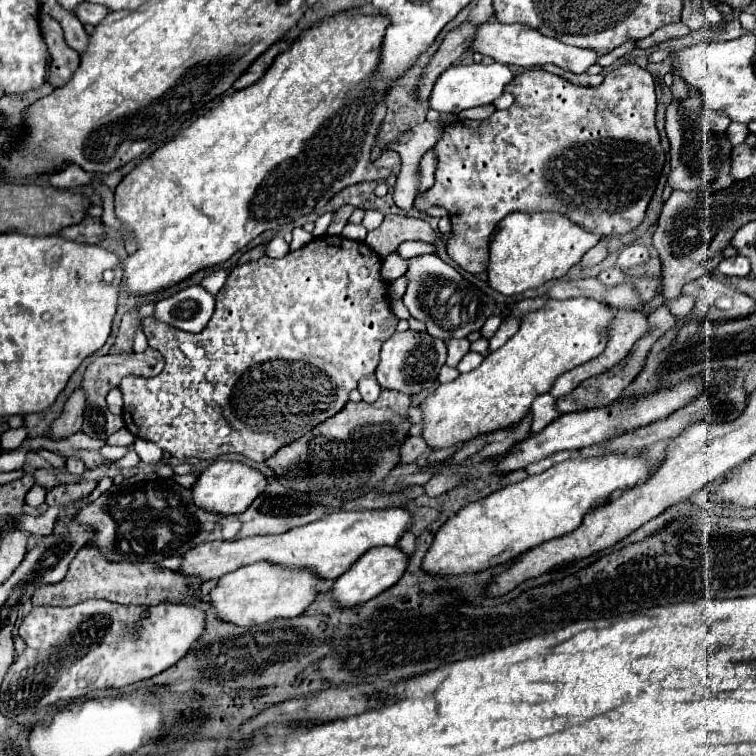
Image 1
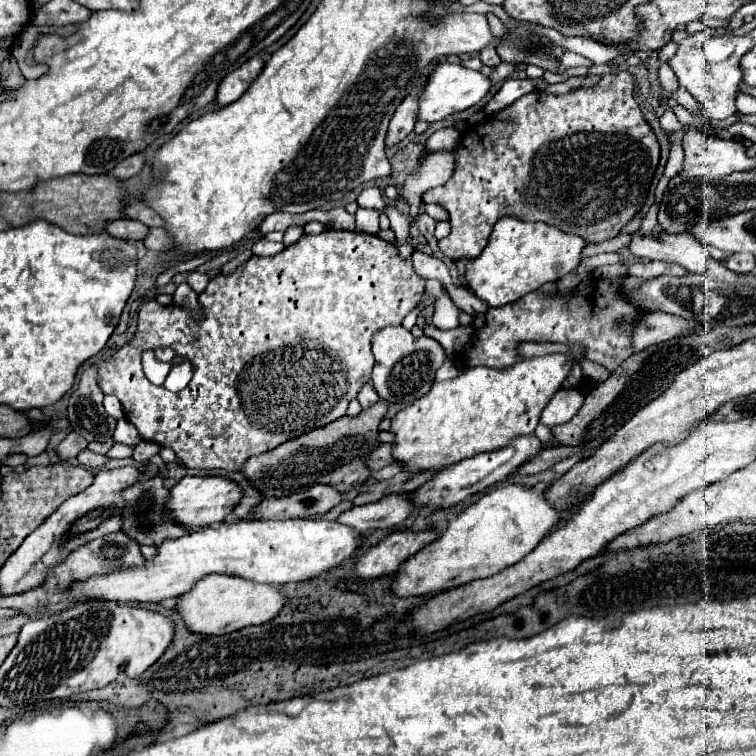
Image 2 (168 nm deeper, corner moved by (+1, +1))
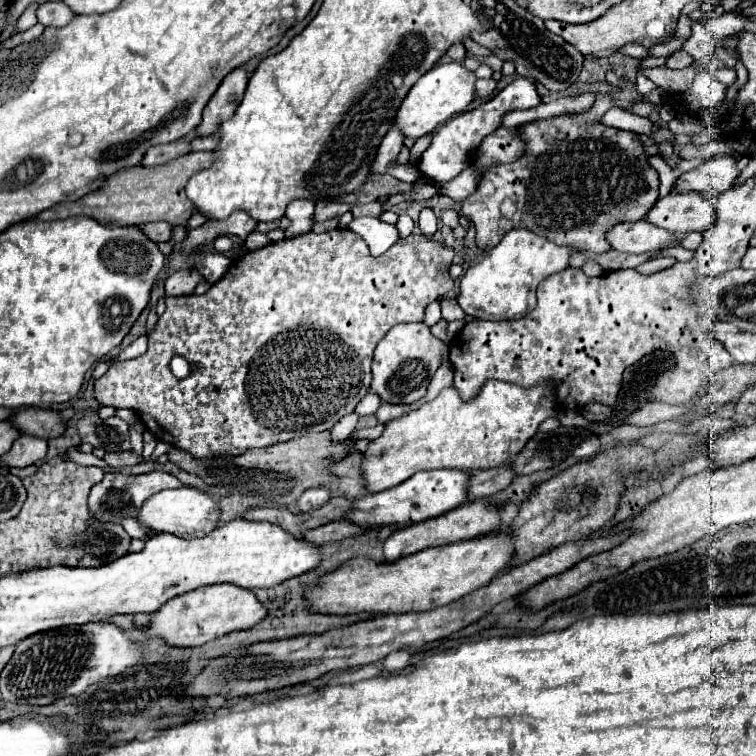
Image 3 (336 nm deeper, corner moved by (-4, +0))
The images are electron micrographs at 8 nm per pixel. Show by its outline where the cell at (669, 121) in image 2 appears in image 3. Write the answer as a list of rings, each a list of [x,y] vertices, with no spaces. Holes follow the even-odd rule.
[[[717,156],[707,160],[703,166],[697,166],[695,170],[685,172],[677,184],[677,192],[725,192],[731,188],[733,180],[739,176],[739,170],[735,168],[735,158],[733,156]]]

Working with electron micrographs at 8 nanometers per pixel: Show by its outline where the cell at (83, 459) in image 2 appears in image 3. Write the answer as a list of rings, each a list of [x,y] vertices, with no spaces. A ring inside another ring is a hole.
[[[121,452],[121,454],[105,454],[103,458],[109,466],[135,466],[139,462],[143,462],[143,456],[141,454],[135,454],[135,452]]]

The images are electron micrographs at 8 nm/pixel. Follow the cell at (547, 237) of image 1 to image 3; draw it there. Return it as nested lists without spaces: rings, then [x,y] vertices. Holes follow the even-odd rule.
[[[511,230],[491,250],[479,254],[459,284],[457,302],[465,314],[479,320],[513,320],[535,308],[535,290],[547,276],[569,266],[571,248],[555,246],[529,230]]]

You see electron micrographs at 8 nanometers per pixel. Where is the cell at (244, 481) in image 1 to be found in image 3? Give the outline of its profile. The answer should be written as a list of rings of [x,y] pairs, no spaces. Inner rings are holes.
[[[183,486],[177,490],[161,490],[159,494],[151,496],[147,504],[141,506],[137,514],[137,522],[143,524],[145,528],[153,532],[167,532],[175,534],[179,538],[199,538],[207,536],[219,520],[219,506],[215,500],[211,500],[205,492],[193,488],[193,486]]]

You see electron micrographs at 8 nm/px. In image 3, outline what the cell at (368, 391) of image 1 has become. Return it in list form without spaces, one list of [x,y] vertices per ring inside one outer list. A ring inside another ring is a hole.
[[[367,392],[365,394],[365,398],[357,404],[357,408],[355,408],[355,412],[359,414],[359,416],[367,416],[367,414],[375,414],[377,412],[377,408],[379,408],[379,396],[375,394],[375,392]]]

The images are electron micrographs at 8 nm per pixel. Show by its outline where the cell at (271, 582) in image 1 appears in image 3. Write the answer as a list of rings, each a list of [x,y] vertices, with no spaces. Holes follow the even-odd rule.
[[[213,584],[203,586],[193,592],[181,594],[167,604],[163,604],[153,616],[147,626],[149,638],[159,638],[167,646],[201,646],[209,640],[221,638],[235,630],[247,630],[255,624],[259,624],[265,618],[267,610],[261,606],[261,602],[255,598],[251,590],[239,588],[235,584]]]

